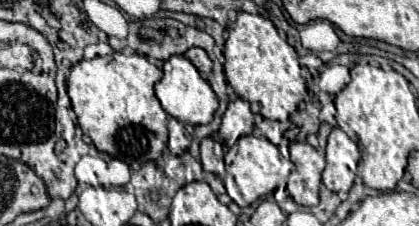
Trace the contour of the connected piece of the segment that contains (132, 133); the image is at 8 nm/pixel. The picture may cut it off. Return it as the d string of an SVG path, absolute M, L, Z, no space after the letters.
M112 53L106 57L94 57L90 61L82 59L76 63L68 77L68 95L72 101L72 109L76 113L76 121L86 137L96 145L98 151L116 157L130 167L140 167L150 161L156 161L168 143L168 129L166 129L166 111L160 107L160 101L154 95L154 85L162 79L162 71L150 63L144 55L132 53Z

